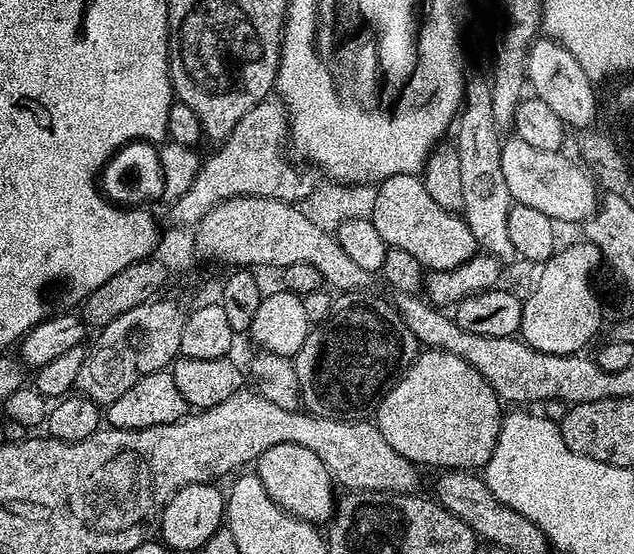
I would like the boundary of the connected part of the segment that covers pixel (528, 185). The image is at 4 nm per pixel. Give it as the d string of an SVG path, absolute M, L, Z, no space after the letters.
M510 137L502 144L502 168L504 181L508 181L508 193L514 203L529 205L544 213L555 224L585 224L600 206L600 191L585 166L565 159L562 151L532 149L524 140Z

